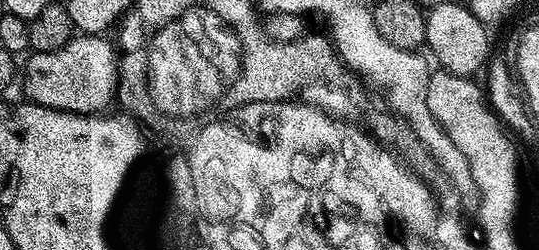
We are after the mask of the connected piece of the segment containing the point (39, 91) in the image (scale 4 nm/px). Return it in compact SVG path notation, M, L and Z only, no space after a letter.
M76 35L71 41L57 51L48 53L32 52L26 58L27 66L22 66L21 81L23 77L23 89L27 92L28 102L44 105L47 109L59 109L62 113L82 113L95 115L106 107L110 101L114 102L117 97L117 74L119 62L117 49L114 44L107 42L108 38L103 35Z

